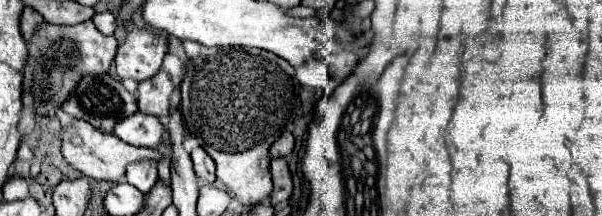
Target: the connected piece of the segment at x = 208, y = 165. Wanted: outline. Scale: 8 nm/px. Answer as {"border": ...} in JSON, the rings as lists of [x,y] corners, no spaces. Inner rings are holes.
{"border":[[[196,147],[192,153],[192,161],[194,161],[194,171],[198,177],[206,179],[208,183],[214,183],[216,181],[216,165],[212,161],[212,157],[202,149],[202,147]]]}

